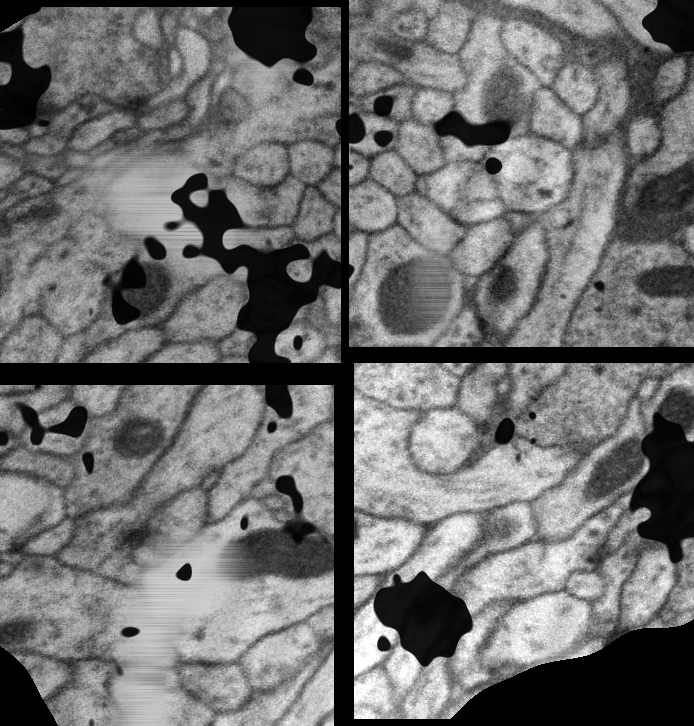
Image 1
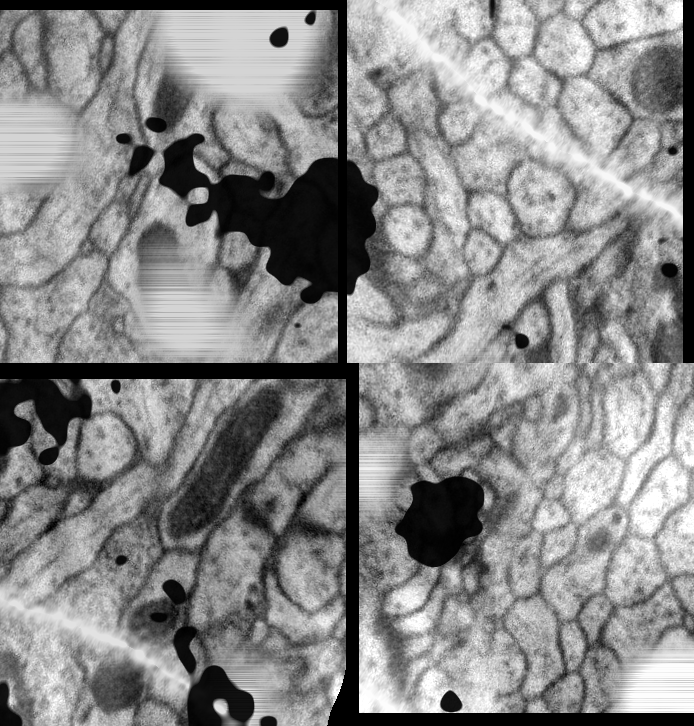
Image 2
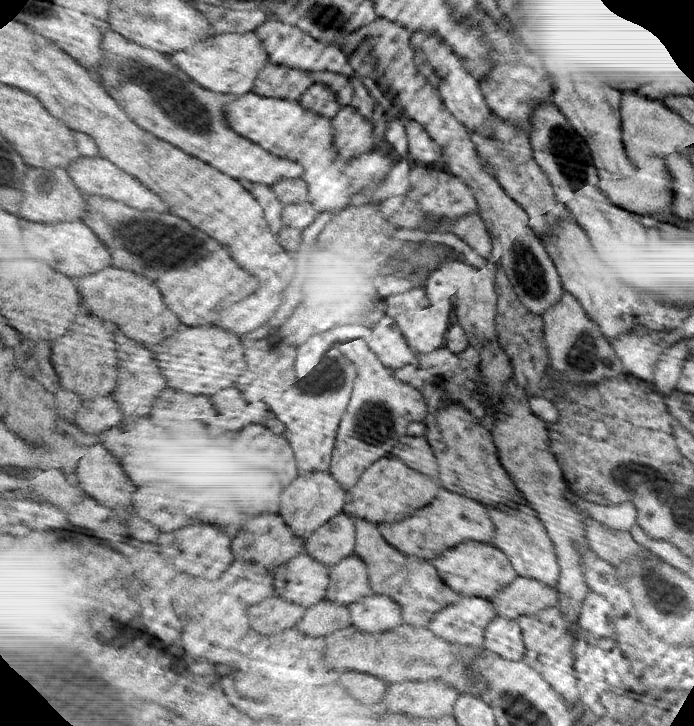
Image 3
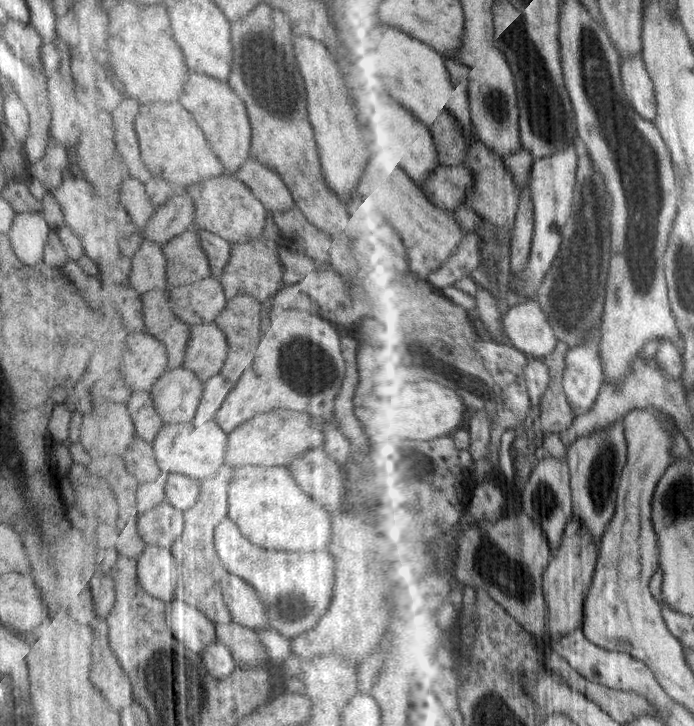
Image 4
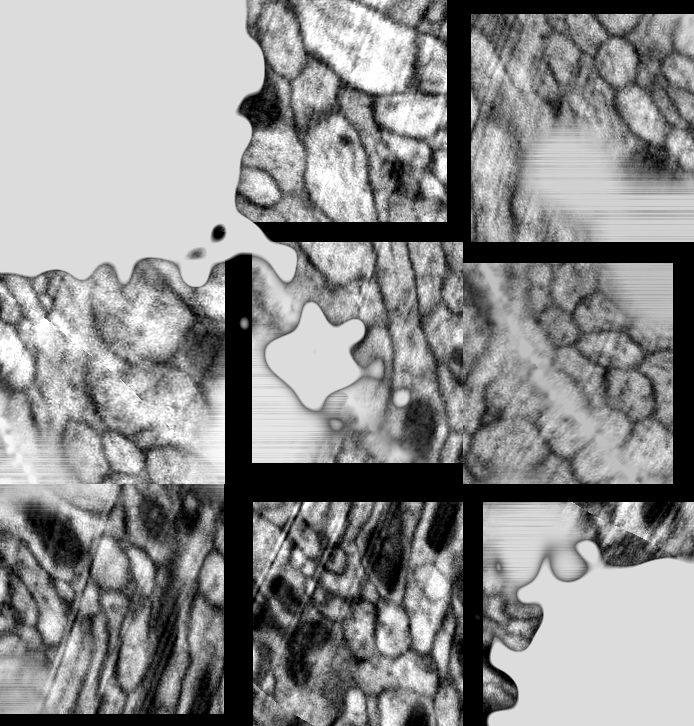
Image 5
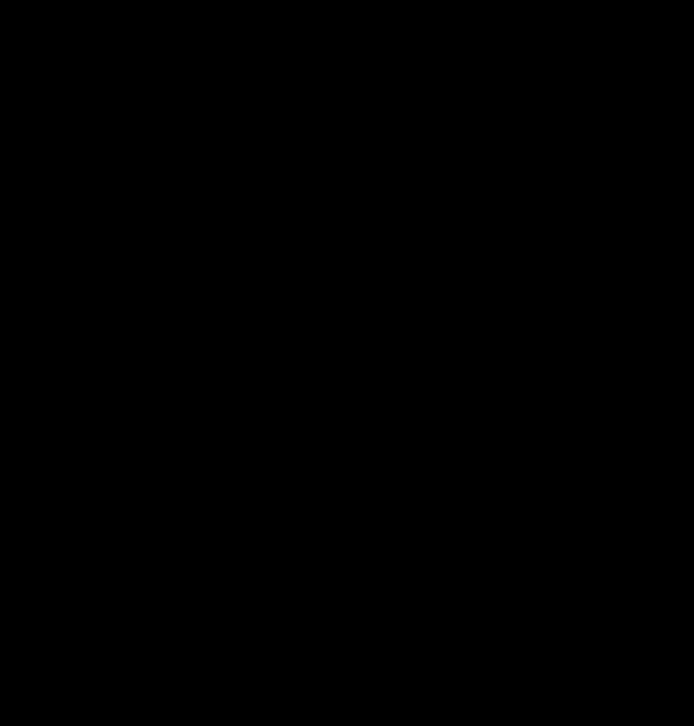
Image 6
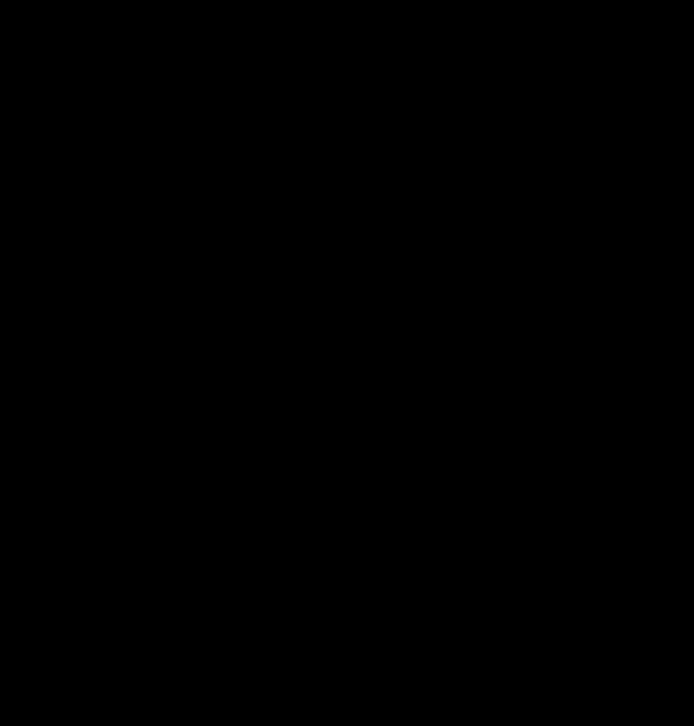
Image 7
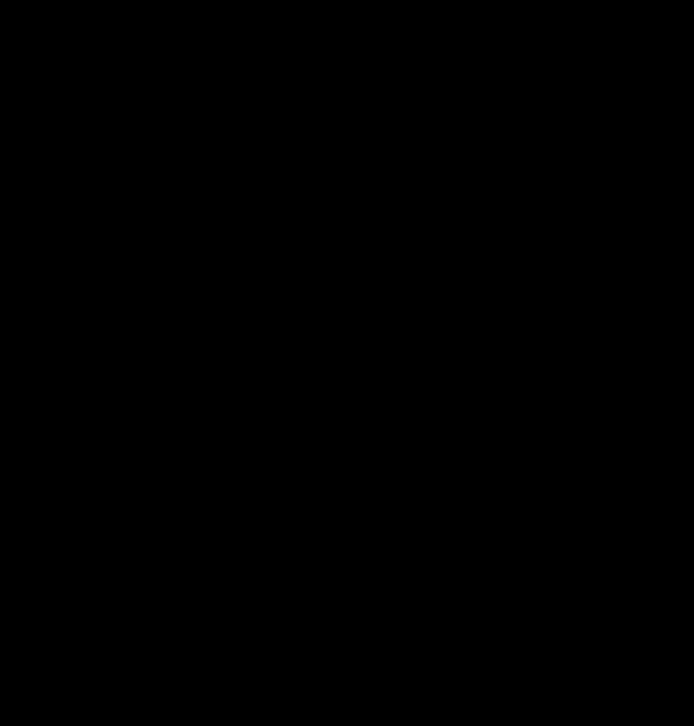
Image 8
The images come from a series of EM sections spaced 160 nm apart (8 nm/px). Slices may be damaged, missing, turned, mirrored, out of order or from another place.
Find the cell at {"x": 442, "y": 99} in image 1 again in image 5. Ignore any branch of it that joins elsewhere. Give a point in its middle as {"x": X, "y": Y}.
{"x": 617, "y": 61}

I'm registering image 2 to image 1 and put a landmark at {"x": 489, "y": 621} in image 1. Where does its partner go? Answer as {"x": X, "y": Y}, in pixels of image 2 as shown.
{"x": 298, "y": 476}

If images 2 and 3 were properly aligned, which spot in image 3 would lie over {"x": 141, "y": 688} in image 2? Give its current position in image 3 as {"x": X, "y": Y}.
{"x": 670, "y": 368}

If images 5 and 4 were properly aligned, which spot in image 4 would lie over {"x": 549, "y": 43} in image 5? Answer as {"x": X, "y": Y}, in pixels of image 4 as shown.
{"x": 112, "y": 530}

